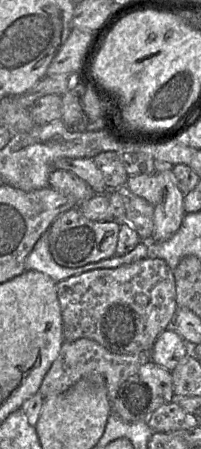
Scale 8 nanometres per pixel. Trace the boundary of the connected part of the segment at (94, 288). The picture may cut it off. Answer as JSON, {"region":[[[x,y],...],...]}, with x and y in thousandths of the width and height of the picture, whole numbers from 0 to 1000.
{"region":[[[726,572],[582,597],[433,604],[284,628],[279,639],[313,715],[318,762],[438,753],[572,788],[751,784],[791,744],[851,728],[881,693],[861,604],[791,575]]]}

